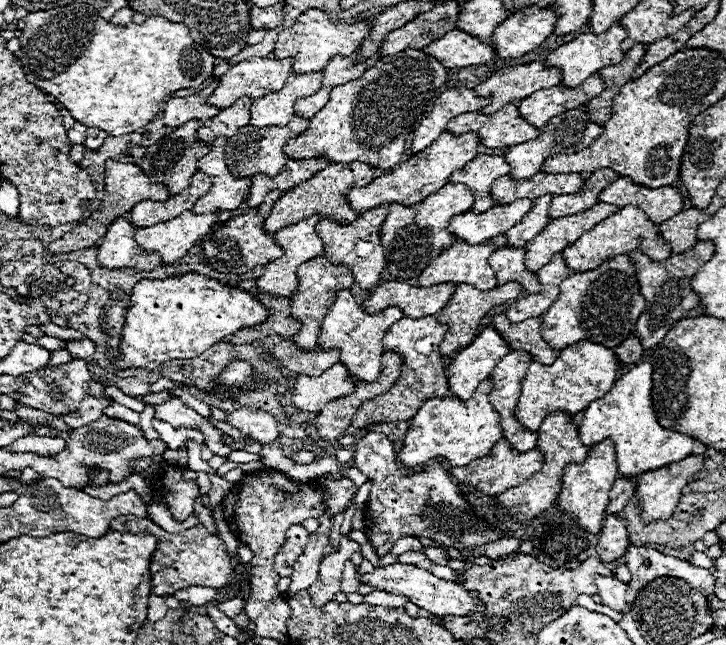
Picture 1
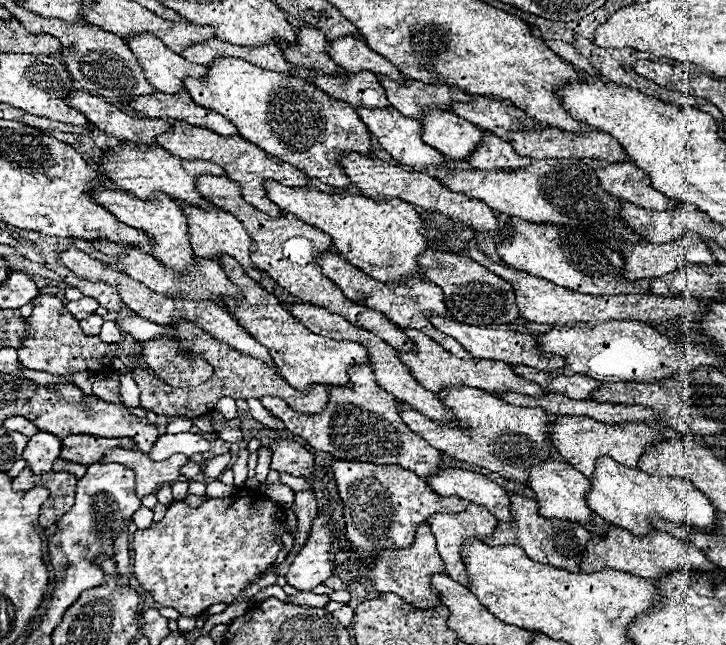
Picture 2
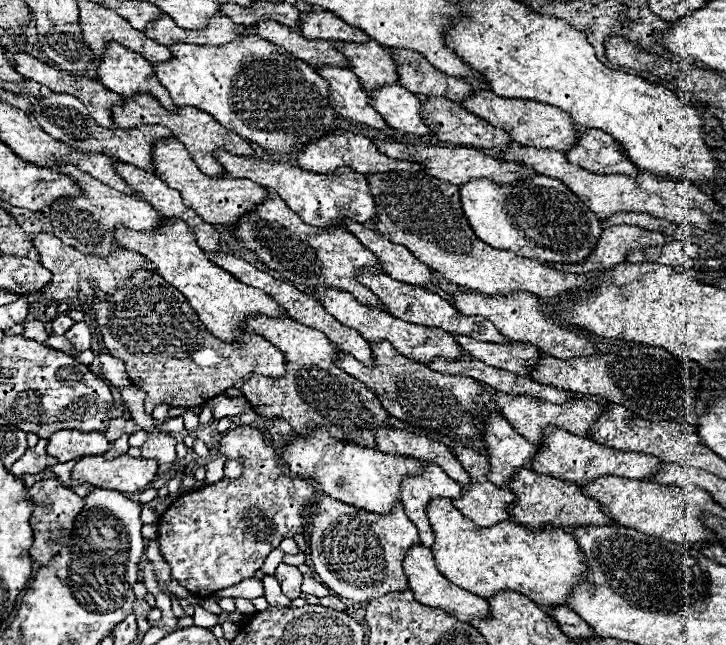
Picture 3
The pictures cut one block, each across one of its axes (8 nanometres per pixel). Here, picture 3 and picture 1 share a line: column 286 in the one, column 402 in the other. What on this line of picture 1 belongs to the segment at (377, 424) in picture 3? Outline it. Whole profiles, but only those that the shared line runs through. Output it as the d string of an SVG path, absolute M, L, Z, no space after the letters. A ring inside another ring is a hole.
M434 316L426 318L402 318L400 322L392 324L388 328L388 334L384 336L384 348L386 352L396 352L402 358L402 374L398 380L392 384L392 388L372 400L366 400L358 412L352 418L352 426L362 430L368 424L390 424L390 422L400 422L400 420L410 420L418 408L422 406L424 400L430 398L442 398L450 396L448 382L446 382L446 364L442 362L442 356L438 354L438 346L442 344L442 338L446 334L448 326L438 324Z

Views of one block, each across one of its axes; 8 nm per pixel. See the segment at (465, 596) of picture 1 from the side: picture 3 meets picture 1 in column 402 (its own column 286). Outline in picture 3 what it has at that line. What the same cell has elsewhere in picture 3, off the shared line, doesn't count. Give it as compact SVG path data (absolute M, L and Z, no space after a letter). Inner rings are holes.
M280 564L278 570L276 570L276 580L280 582L282 586L282 592L288 596L288 598L298 598L300 596L300 584L302 584L302 574L298 572L296 566L290 566L290 564Z

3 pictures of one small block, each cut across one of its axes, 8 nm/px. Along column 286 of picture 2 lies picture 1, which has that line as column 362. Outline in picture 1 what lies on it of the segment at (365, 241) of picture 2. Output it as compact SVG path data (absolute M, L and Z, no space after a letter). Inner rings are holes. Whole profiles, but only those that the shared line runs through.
M444 132L444 134L440 134L440 138L436 138L436 142L432 146L428 146L428 150L422 150L420 154L408 158L406 162L396 166L392 172L374 178L368 186L352 188L348 192L348 202L358 214L378 208L380 204L394 204L394 202L402 204L402 206L414 206L414 204L422 202L426 196L440 190L456 170L464 168L472 160L472 156L476 156L478 146L480 146L478 138L472 132L462 134L458 138Z

